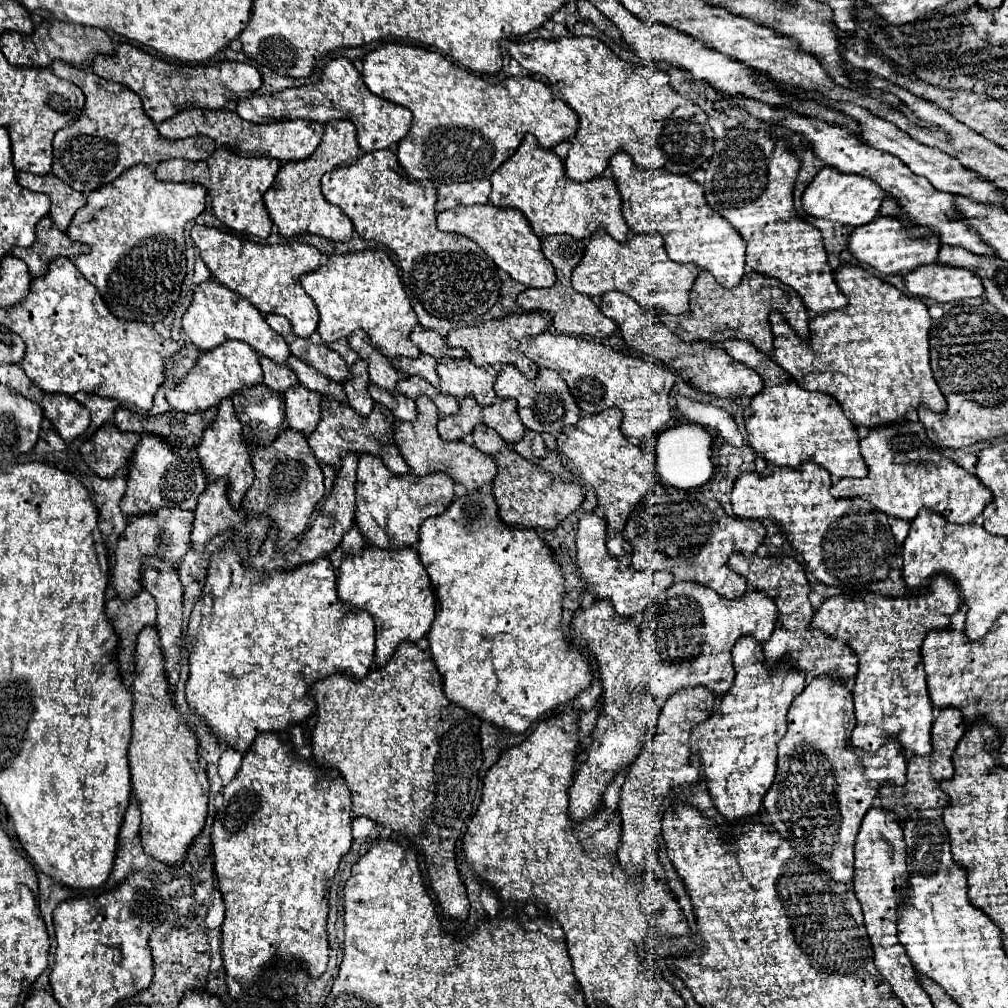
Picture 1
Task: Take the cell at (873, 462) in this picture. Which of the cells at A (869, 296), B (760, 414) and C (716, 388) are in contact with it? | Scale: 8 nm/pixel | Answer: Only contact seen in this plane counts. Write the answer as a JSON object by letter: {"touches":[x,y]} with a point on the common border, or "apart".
{"A":{"touches":[893,421]},"B":{"touches":[863,460]},"C":"apart"}

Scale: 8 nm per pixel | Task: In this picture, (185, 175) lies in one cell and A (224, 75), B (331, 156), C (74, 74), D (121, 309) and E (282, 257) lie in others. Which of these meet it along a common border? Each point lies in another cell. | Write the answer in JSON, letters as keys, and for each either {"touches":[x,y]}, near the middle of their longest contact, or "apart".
{"A":"apart","B":{"touches":[264,202]},"C":{"touches":[189,160]},"D":{"touches":[180,182]},"E":{"touches":[244,236]}}

